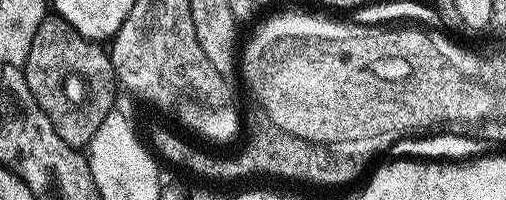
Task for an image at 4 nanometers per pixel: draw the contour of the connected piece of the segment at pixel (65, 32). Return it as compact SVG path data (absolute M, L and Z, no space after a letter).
M48 16L43 19L41 28L37 28L37 36L33 36L33 48L29 48L29 56L21 69L27 77L29 92L33 92L37 104L45 112L45 116L49 116L57 136L61 136L61 140L65 140L65 144L70 146L90 147L97 128L101 128L101 120L105 120L105 116L109 116L116 109L117 83L108 51L100 43L79 37L62 18Z

